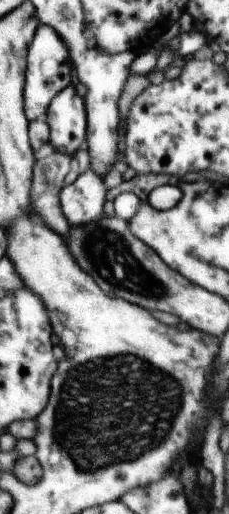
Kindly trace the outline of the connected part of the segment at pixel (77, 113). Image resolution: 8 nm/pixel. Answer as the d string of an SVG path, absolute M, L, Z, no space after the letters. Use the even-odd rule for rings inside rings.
M74 86L60 90L52 98L44 117L48 124L47 142L55 151L75 154L87 134L87 111L84 98L75 93Z

